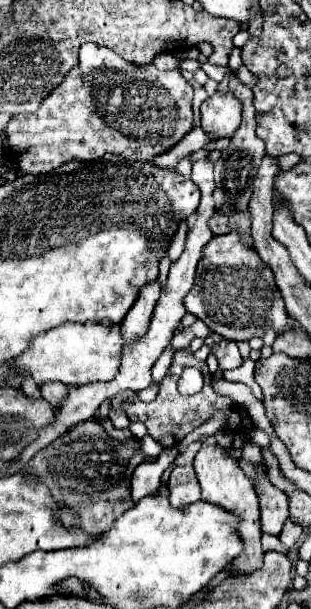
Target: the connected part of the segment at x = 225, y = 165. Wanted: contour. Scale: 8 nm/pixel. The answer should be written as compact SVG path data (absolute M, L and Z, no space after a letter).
M202 64L202 70L208 74L208 78L220 82L228 72L232 74L230 78L230 88L236 94L236 98L242 100L244 108L242 108L242 124L240 128L234 132L232 142L226 150L222 150L222 156L218 158L218 162L214 164L214 176L216 176L216 188L214 188L214 206L218 212L222 214L230 214L230 212L248 212L248 202L252 196L252 180L258 172L260 160L266 154L264 150L264 142L256 136L256 120L254 120L254 106L252 106L252 92L238 80L238 76L228 68L228 66L212 66L212 64Z

